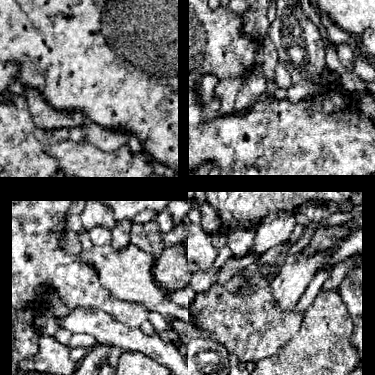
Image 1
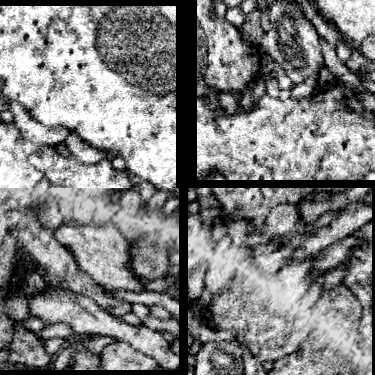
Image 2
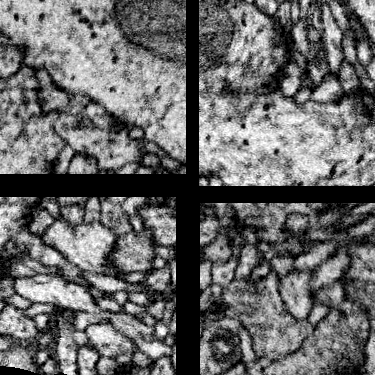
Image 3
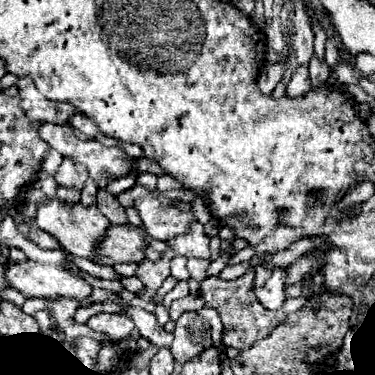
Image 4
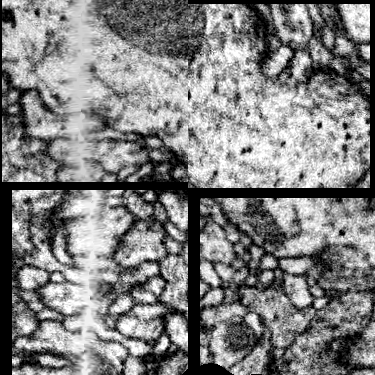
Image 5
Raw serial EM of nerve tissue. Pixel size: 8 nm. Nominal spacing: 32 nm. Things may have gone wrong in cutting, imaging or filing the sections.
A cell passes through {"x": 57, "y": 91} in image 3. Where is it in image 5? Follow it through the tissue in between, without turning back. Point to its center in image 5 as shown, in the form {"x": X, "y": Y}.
{"x": 41, "y": 124}

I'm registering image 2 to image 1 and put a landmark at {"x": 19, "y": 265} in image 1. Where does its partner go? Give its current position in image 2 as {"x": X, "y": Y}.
{"x": 0, "y": 238}

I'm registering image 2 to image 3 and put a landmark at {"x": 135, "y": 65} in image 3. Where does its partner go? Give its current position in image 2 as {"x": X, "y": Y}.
{"x": 113, "y": 96}

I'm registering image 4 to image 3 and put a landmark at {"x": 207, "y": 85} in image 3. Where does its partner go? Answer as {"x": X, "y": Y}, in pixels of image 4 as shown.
{"x": 188, "y": 86}

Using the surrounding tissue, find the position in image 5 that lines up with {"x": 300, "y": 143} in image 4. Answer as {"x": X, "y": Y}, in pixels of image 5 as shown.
{"x": 307, "y": 130}

